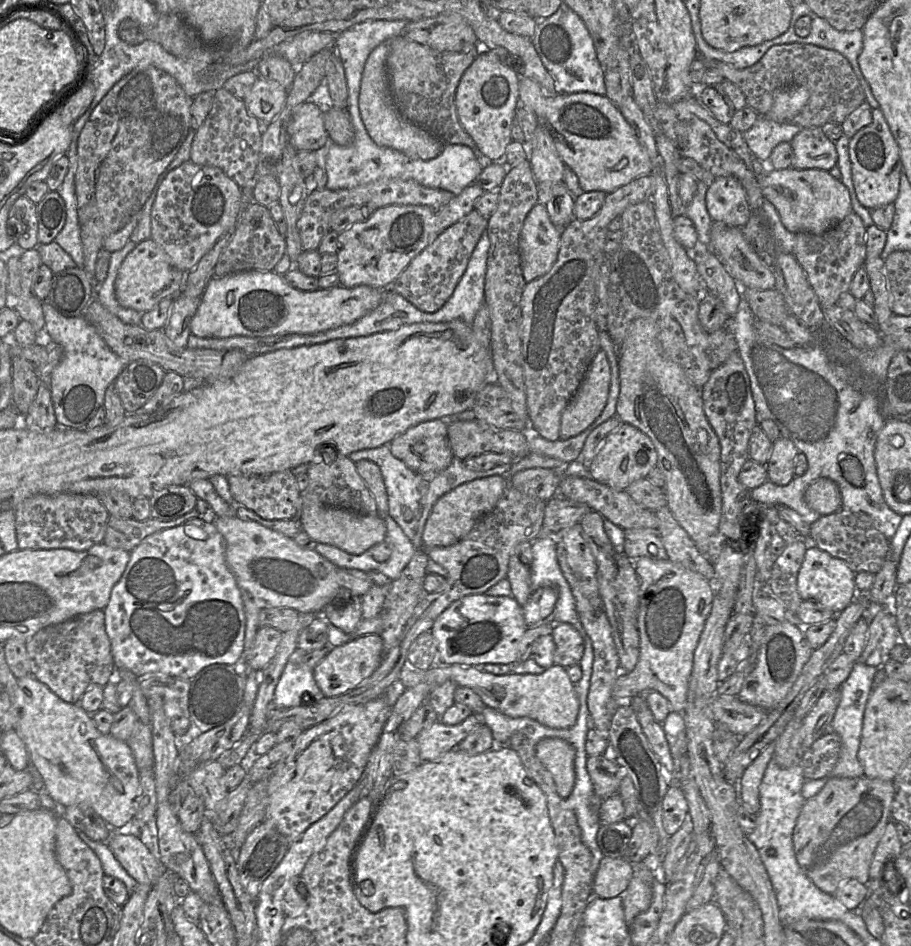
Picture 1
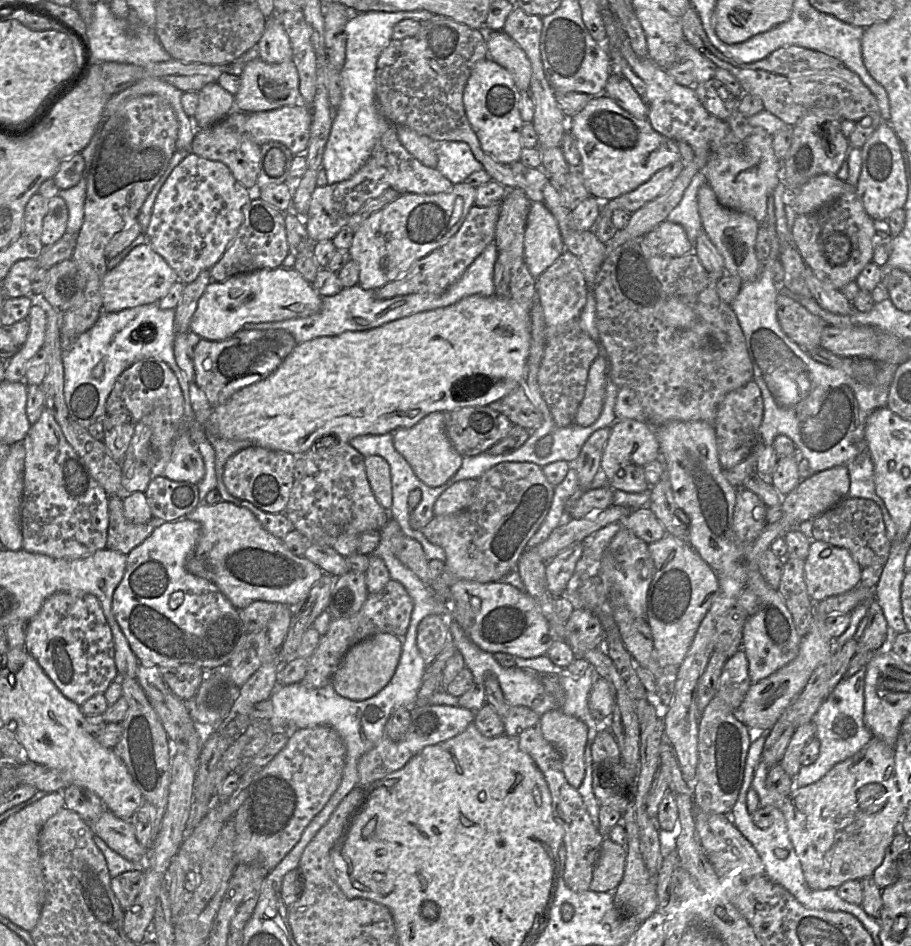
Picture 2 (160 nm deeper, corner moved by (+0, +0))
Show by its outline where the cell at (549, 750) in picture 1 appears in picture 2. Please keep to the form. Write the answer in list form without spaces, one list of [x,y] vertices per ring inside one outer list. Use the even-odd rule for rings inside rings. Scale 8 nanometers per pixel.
[[[552,709],[540,716],[543,737],[562,757],[563,773],[567,782],[578,789],[585,776],[584,751],[588,727],[574,716]]]

